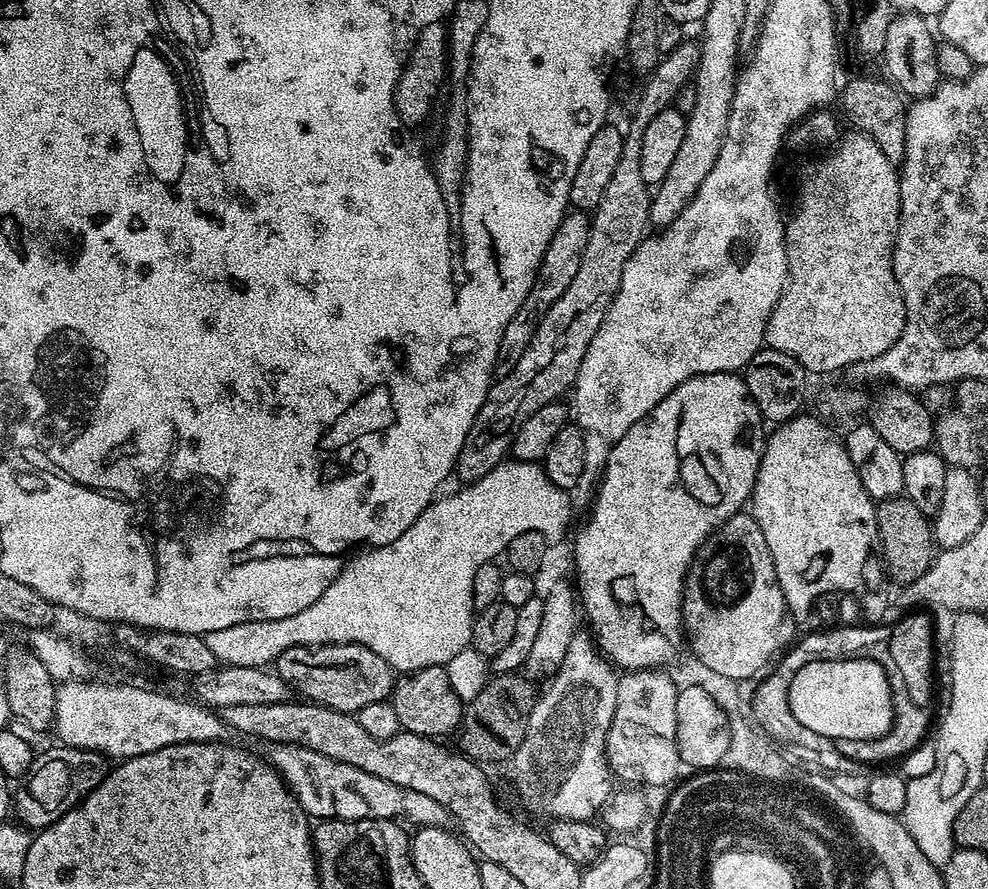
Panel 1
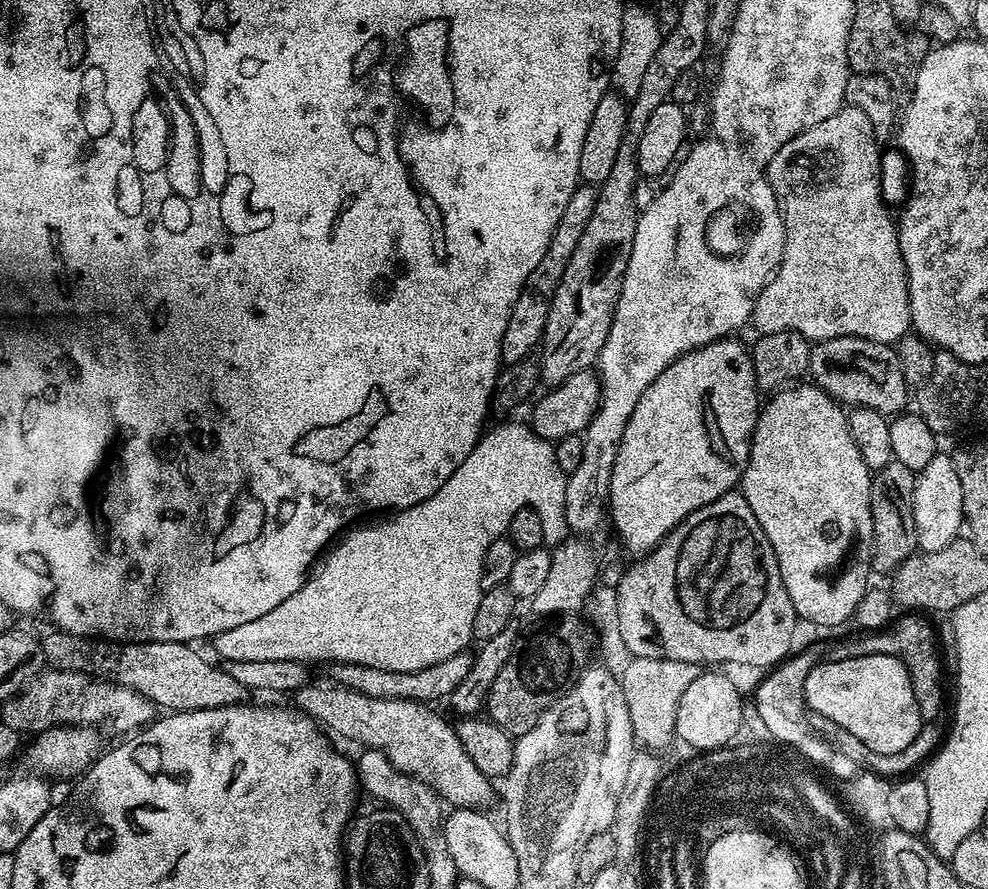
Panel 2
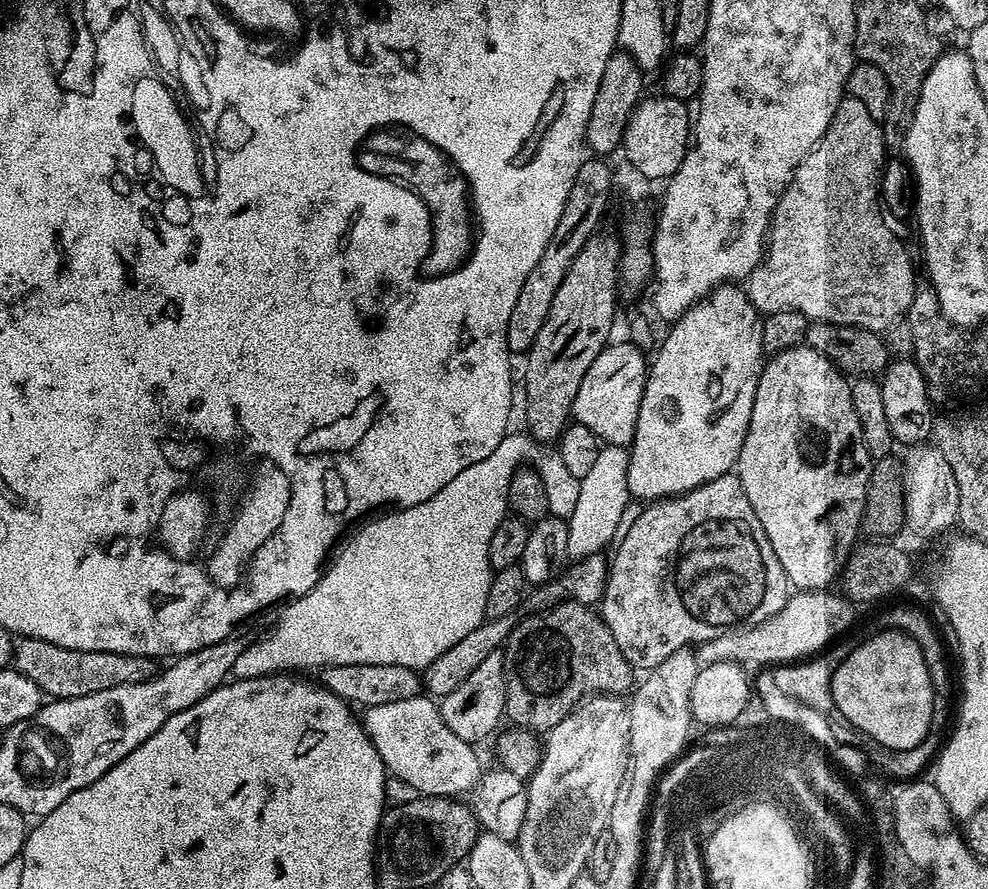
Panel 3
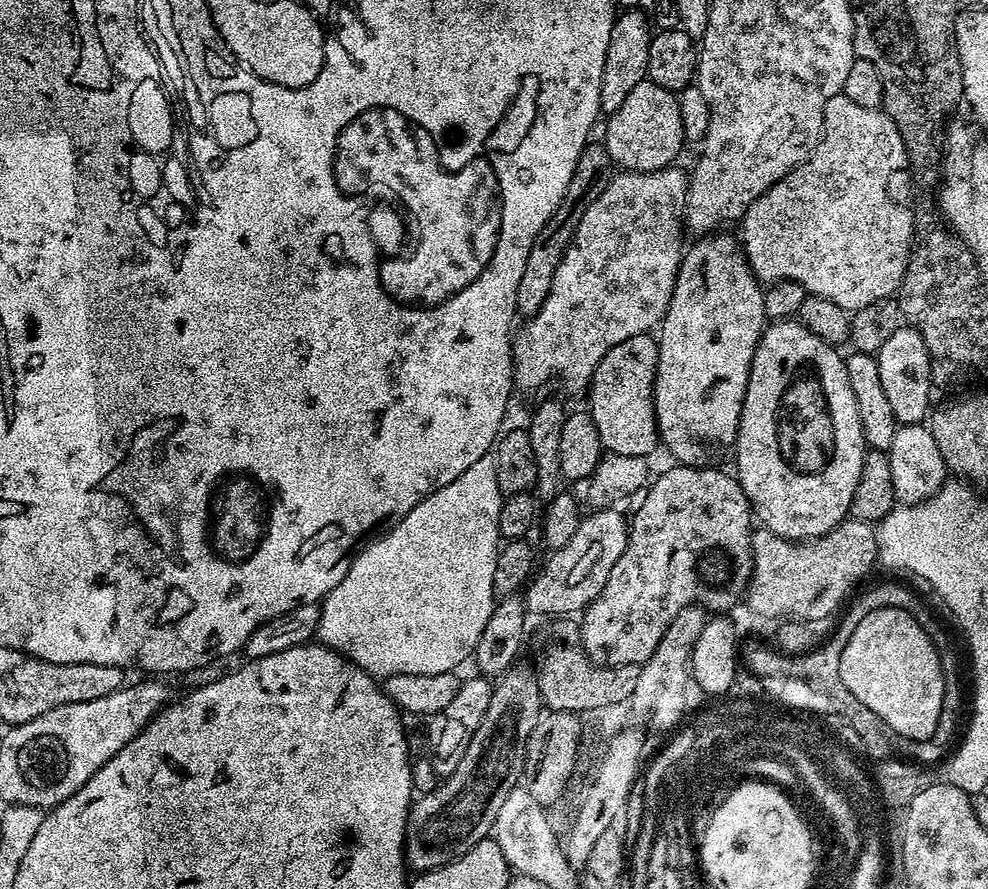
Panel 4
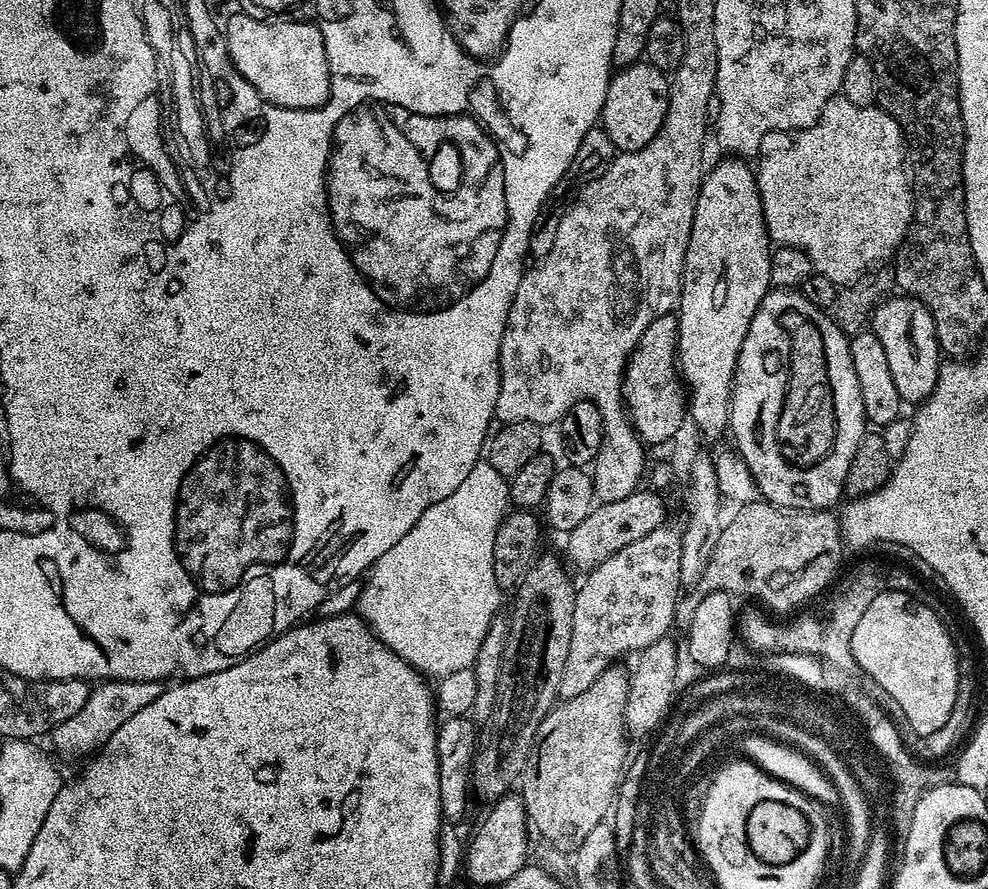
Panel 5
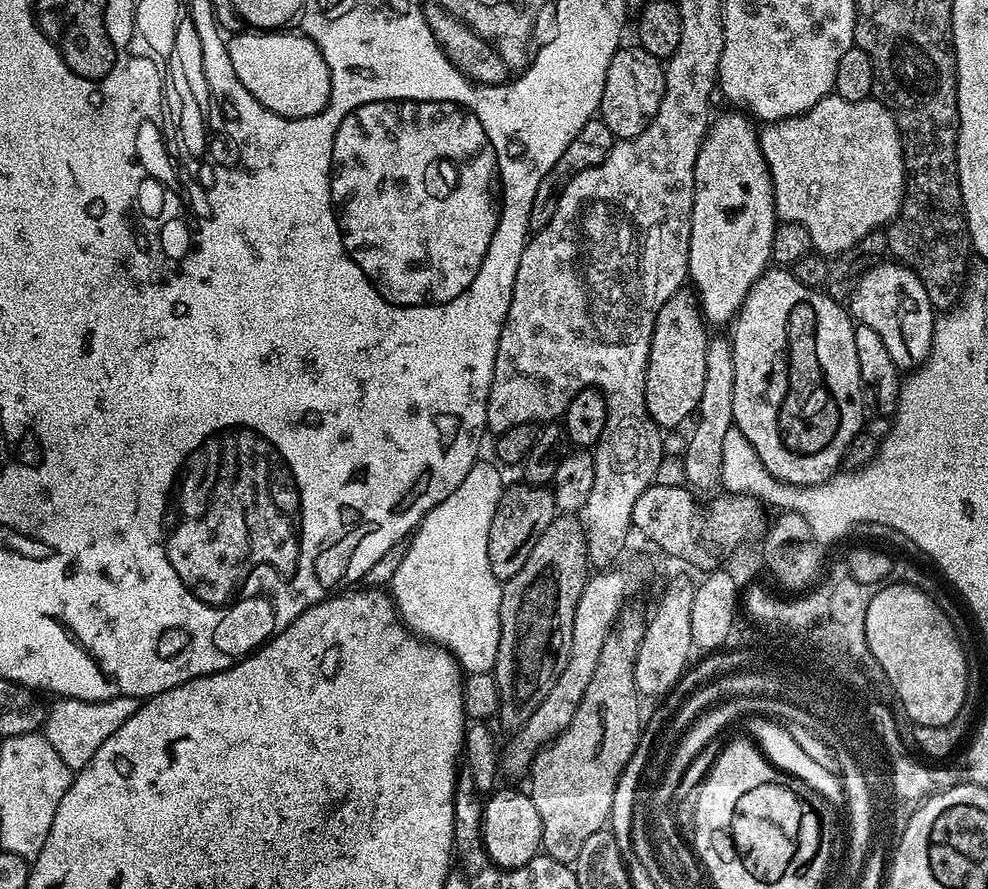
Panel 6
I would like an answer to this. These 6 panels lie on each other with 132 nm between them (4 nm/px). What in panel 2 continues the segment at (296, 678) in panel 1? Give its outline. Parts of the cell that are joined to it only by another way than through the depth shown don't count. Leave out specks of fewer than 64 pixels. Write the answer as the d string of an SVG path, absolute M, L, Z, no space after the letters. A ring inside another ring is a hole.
M465 650L454 654L442 662L436 662L434 666L428 666L426 670L416 670L414 672L399 672L398 670L378 670L378 666L358 666L357 664L333 663L331 679L341 688L349 688L358 694L366 694L371 700L419 700L421 704L431 705L432 700L447 701L466 682L466 676L470 674L474 656L471 651Z

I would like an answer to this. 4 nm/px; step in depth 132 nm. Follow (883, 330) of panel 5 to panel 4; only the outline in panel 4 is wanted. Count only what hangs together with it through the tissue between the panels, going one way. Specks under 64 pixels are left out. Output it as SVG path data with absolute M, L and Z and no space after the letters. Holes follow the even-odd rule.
M911 326L903 327L894 329L881 342L880 349L875 349L874 355L878 362L878 374L882 378L882 391L894 410L897 425L919 424L929 419L934 404L932 363L920 331Z

